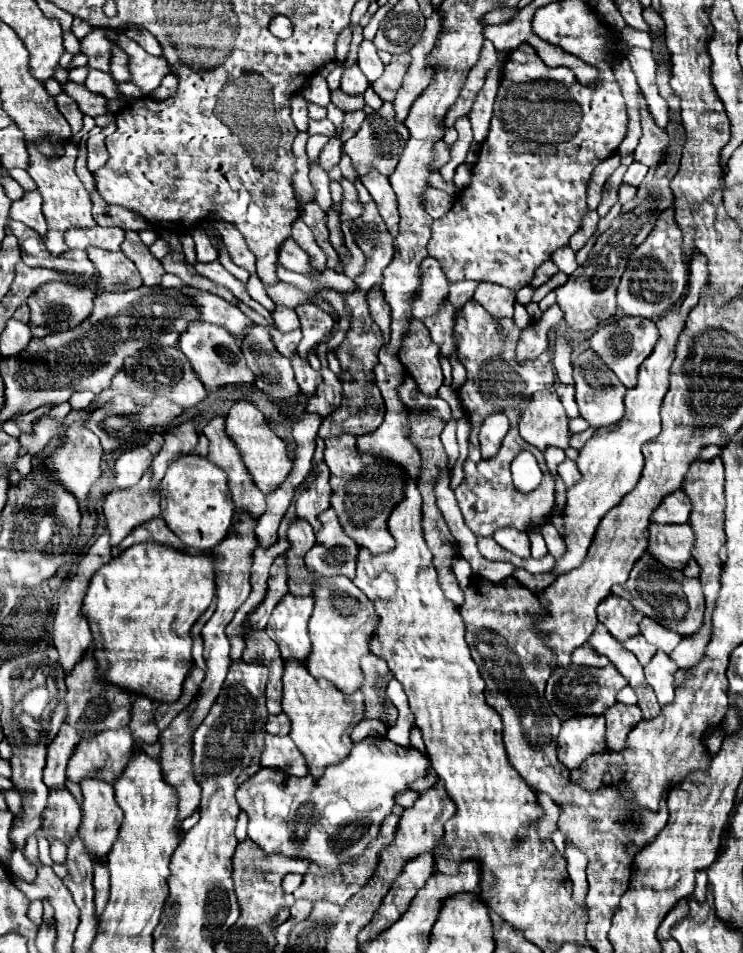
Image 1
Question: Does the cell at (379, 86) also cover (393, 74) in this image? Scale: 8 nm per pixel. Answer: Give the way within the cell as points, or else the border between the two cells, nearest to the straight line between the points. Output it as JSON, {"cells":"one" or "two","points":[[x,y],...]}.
{"cells":"one","points":[[384,79]]}

